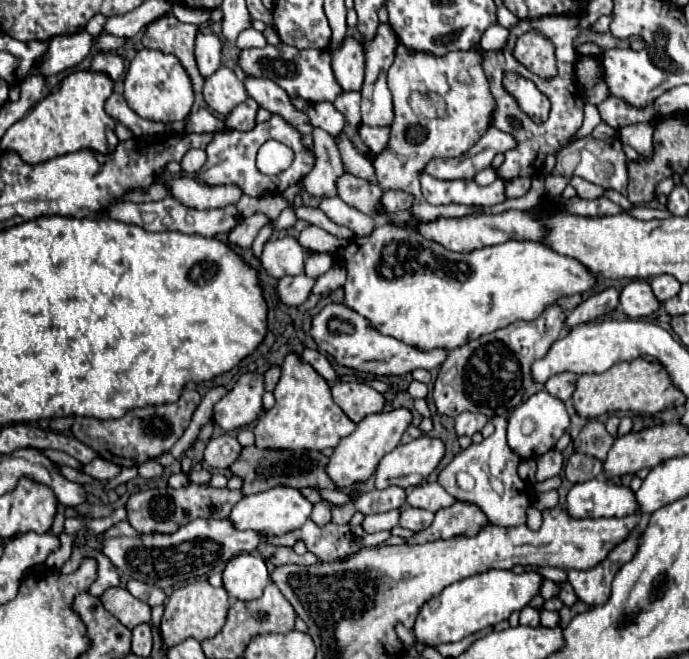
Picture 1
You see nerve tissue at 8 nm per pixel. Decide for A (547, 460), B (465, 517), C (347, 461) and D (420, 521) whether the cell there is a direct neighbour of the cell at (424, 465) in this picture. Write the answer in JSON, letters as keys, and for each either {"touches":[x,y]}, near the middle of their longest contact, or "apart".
{"A":"apart","B":"apart","C":{"touches":[383,457]},"D":"apart"}

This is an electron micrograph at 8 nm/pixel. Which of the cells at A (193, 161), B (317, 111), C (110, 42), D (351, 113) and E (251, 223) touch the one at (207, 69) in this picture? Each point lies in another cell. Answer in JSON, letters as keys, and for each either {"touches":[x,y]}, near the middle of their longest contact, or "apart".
{"A":"apart","B":"apart","C":"apart","D":"apart","E":"apart"}

